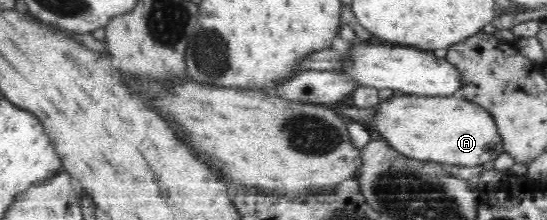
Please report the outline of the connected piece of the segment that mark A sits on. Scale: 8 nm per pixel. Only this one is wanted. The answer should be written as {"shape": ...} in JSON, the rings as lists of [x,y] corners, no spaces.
{"shape":[[[405,94],[401,97],[391,97],[387,101],[381,101],[374,106],[374,118],[372,127],[367,125],[373,138],[381,137],[405,156],[418,161],[433,161],[449,167],[470,166],[475,167],[496,160],[499,155],[505,153],[502,144],[502,136],[499,135],[494,116],[486,108],[465,100],[459,95],[449,97],[425,97],[423,95]]]}

